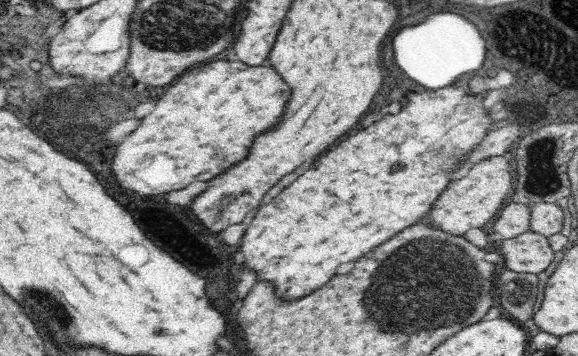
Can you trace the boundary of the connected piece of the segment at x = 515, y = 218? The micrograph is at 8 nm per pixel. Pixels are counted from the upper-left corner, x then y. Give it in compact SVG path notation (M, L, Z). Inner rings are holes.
M511 203L487 227L491 238L511 239L529 230L530 206Z

